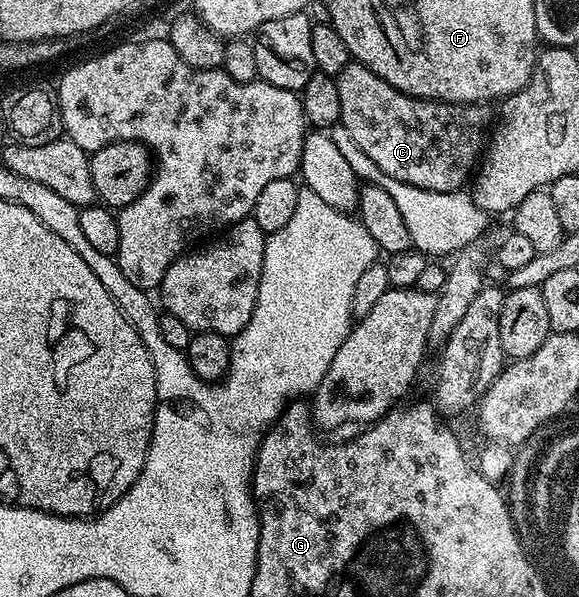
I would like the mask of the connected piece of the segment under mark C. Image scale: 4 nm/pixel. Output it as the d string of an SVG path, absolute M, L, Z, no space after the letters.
M356 63L343 67L335 80L339 87L339 124L347 129L347 135L359 150L379 167L382 178L390 177L390 182L419 187L423 191L456 193L466 188L487 145L487 134L491 129L488 104L449 105L445 101L421 101L391 87L391 83L379 79L379 75Z

